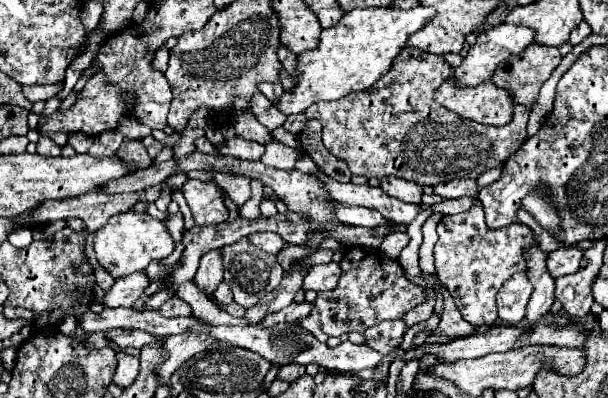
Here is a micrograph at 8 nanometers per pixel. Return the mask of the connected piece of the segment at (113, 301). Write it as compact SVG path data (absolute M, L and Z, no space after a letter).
M144 272L128 274L128 278L118 278L114 282L114 286L106 292L102 304L110 306L110 308L118 308L118 306L132 308L134 302L140 298L140 294L148 288L148 284L150 282Z

